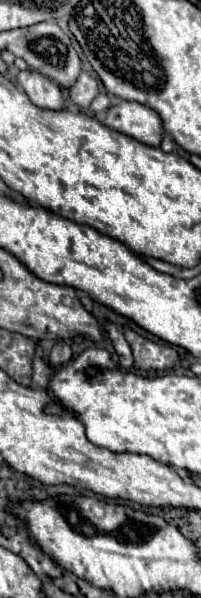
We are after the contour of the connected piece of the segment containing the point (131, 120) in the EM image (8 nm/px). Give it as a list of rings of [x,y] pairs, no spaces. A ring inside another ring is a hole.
[[[120,101],[114,107],[110,107],[104,125],[114,127],[116,131],[150,147],[158,147],[164,137],[160,115],[146,105],[132,101]]]

